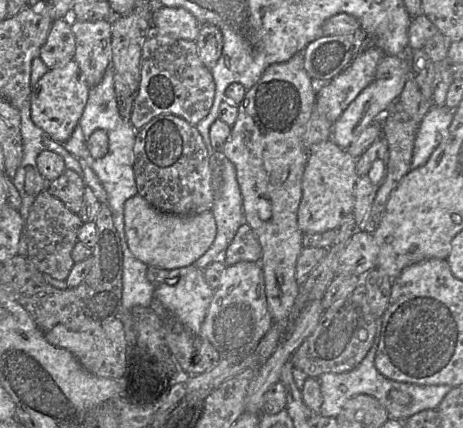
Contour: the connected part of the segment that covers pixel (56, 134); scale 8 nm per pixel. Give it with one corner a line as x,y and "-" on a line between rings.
74,60
49,69
32,87
30,110
33,123
52,140
58,143
66,142
79,123
87,103
89,89
82,71

